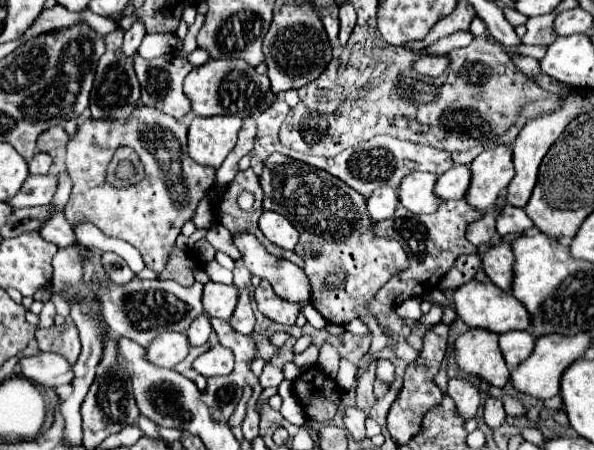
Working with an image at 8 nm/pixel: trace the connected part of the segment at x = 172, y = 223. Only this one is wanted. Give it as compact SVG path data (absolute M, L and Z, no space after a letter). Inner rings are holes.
M139 105L127 123L103 121L103 119L99 119L99 121L87 119L85 123L81 123L77 133L67 143L67 171L73 181L73 193L65 205L67 221L69 223L79 223L79 221L93 223L101 229L103 235L117 237L117 239L131 243L141 253L145 265L157 273L161 273L165 269L165 265L169 261L169 253L173 251L175 239L181 233L181 227L185 225L185 221L193 219L199 201L215 185L215 173L217 173L215 167L199 165L187 155L187 125L161 113L155 107L145 107L145 105ZM121 145L133 147L143 163L145 177L139 185L115 187L115 185L107 183L107 167L109 167L115 151Z

